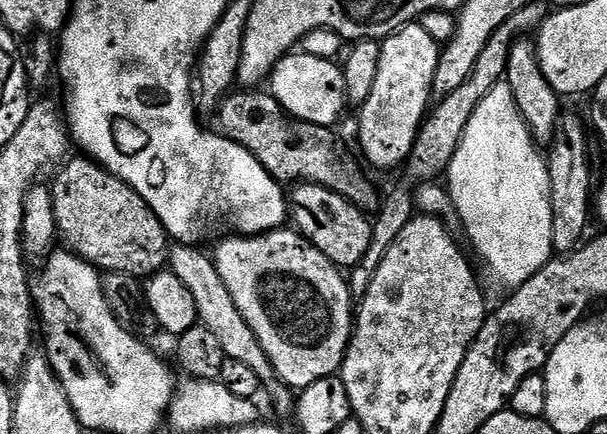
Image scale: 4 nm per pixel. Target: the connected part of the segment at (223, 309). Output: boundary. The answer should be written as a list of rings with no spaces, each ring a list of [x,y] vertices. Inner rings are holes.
[[[174,243],[169,250],[168,263],[168,267],[179,278],[179,282],[183,282],[187,290],[191,290],[191,298],[195,298],[198,321],[204,324],[207,330],[211,330],[211,334],[219,337],[219,343],[222,344],[228,359],[251,366],[251,370],[259,374],[262,382],[268,382],[267,392],[269,388],[270,394],[273,395],[273,404],[279,411],[292,413],[295,408],[294,393],[289,385],[282,384],[278,379],[277,372],[267,358],[259,338],[255,338],[255,330],[251,330],[251,326],[247,326],[247,318],[239,314],[239,306],[235,306],[235,298],[231,298],[231,290],[227,290],[223,278],[219,278],[214,257],[201,251],[205,250],[191,244]]]

